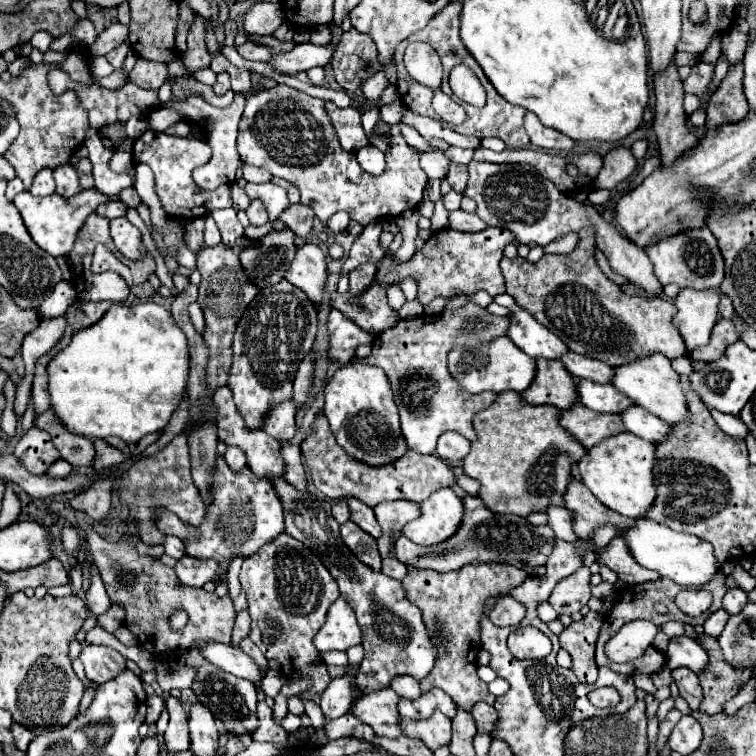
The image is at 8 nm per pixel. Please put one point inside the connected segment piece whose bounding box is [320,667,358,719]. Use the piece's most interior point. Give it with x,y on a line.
336,700

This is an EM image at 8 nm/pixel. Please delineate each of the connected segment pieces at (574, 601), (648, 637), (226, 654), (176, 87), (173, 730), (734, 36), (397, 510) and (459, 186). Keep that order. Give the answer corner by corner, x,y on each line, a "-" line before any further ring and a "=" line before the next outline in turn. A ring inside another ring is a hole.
582,565
576,573
562,579
552,591
548,603
556,609
558,615
572,615
580,611
590,599
590,569
=
630,621
626,623
604,647
604,653
614,663
632,661
652,645
658,629
648,621
=
210,643
208,647
204,647
202,655
206,659
210,659
210,663
214,663
216,667
224,669
226,673
248,679
252,683
258,683
264,677
264,671
260,671
260,667
238,647
222,645
222,643
=
186,75
174,77
174,83
172,83
172,101
176,101
176,99
186,99
188,95
202,95
210,105
216,105
216,107
228,107
228,105
232,103
232,97
234,97
232,91
228,91
228,93
222,95
222,97
218,97
218,95
212,91
212,87
208,87
208,85
200,83
200,81
196,81
194,77
192,77
192,79
188,79
=
176,697
166,699
166,709
170,713
168,729
164,733
164,745
170,751
186,751
190,749
190,733
188,733
188,715
182,703
=
730,29
728,33
722,35
722,51
726,53
730,65
742,61
746,45
748,45
746,43
746,35
740,33
740,31
736,31
736,29
=
388,501
388,503
380,503
374,509
374,513
382,527
382,539
378,541
378,551
380,551
380,557
386,559
390,557
390,551
392,551
392,537
398,535
408,521
420,517
420,503
=
452,163
446,181
452,185
452,189
454,189
456,193
462,193
464,187
466,187
466,181
468,181
468,169
466,169
466,165

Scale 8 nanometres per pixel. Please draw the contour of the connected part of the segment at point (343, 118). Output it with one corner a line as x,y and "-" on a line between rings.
328,103
328,113
336,127
340,145
346,151
358,151
360,147
368,145
368,139
364,135
362,123
360,123
360,109
354,109
354,107
340,109
334,103

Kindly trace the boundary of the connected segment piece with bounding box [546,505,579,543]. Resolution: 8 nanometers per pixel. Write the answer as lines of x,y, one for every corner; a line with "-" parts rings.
550,507
548,511
548,525
554,529
556,537
562,539
562,541
568,541
568,543
574,543
574,541
579,540
576,537
574,529
572,529
572,511
568,511
566,507

